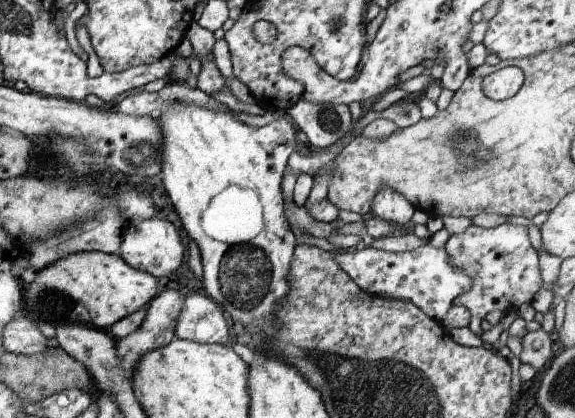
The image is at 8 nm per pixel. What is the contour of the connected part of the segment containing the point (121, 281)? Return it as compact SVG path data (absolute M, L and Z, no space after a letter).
M103 251L76 252L65 259L57 260L49 267L36 272L33 282L26 286L27 292L22 297L20 312L34 322L45 320L56 326L56 320L65 323L85 324L103 331L107 331L114 324L130 316L133 312L145 308L158 294L158 280L149 272L135 269L118 253Z

